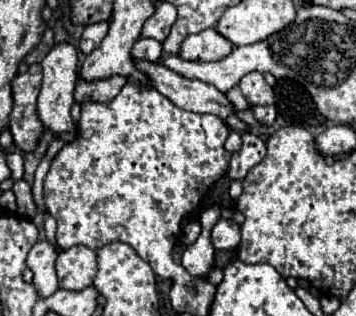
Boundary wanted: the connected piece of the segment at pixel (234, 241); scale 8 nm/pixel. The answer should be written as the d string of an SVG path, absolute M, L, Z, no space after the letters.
M219 219L211 231L211 241L215 249L235 249L241 241L239 225L229 219Z

